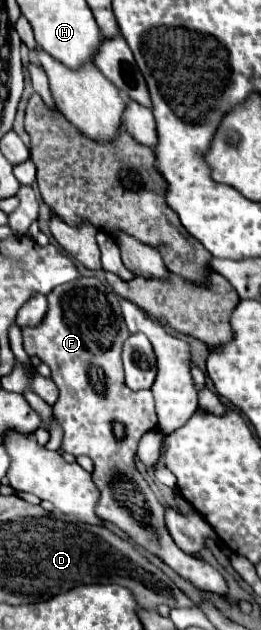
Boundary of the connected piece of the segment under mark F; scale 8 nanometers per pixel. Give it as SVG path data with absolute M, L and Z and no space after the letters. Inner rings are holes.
M77 278L57 286L49 296L45 320L35 328L23 328L23 346L29 356L37 356L51 368L51 378L59 388L59 400L53 404L53 418L63 430L61 450L73 456L89 456L95 464L99 502L95 514L103 522L121 528L135 544L159 556L181 578L189 580L197 590L227 596L223 576L207 562L185 554L171 538L165 526L161 502L135 466L135 452L141 436L157 428L157 414L151 390L131 392L125 384L121 350L129 338L119 298L97 278ZM113 424L123 426L123 434L115 436Z

